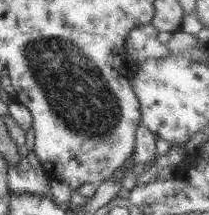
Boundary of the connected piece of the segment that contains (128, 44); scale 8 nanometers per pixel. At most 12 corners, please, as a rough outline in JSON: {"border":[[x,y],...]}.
{"border":[[151,23],[131,30],[125,42],[129,62],[172,55]]}

